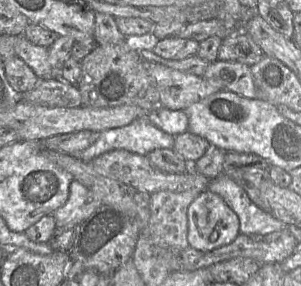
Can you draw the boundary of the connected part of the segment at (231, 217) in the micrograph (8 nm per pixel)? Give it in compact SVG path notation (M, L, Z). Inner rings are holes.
M205 190L189 205L187 241L190 247L211 251L230 244L239 234L238 216L221 196Z

